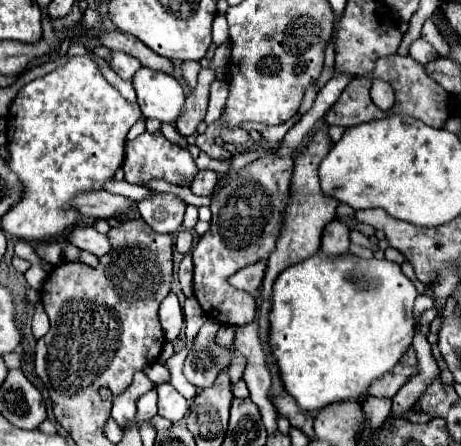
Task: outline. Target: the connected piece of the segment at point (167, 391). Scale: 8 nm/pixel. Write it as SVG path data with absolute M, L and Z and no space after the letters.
M163 383L157 387L157 393L159 393L159 415L169 419L171 423L177 423L181 421L187 411L189 411L189 405L185 401L183 395L179 395L171 383Z

